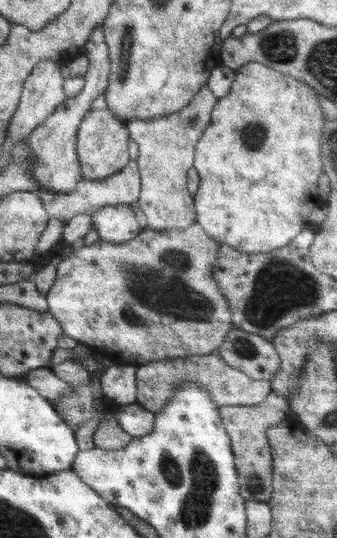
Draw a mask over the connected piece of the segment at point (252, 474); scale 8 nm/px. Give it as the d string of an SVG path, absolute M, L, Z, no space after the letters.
M271 390L270 394L266 396L266 400L260 404L250 407L223 406L219 408L219 413L231 440L235 467L238 473L239 493L245 500L254 499L267 503L273 491L273 460L265 432L267 428L280 424L290 414L287 399Z

